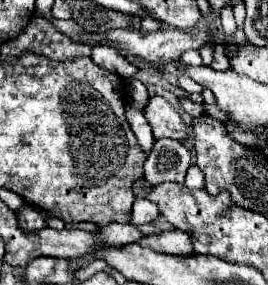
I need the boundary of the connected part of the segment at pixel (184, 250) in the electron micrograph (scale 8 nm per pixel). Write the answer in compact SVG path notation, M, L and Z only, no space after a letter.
M162 230L160 234L142 236L138 240L138 244L146 246L146 248L152 248L156 252L174 254L174 256L190 256L190 254L194 254L190 236L186 236L186 232L182 232L182 230Z

